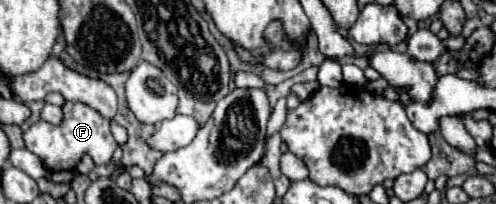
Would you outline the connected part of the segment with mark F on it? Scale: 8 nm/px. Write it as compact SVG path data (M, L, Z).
M65 101L61 109L63 109L63 121L59 125L37 121L23 133L25 149L35 153L45 163L45 169L51 173L75 169L83 155L89 155L95 165L109 163L113 157L113 151L117 149L117 143L109 129L109 119L105 119L93 107L77 101Z

